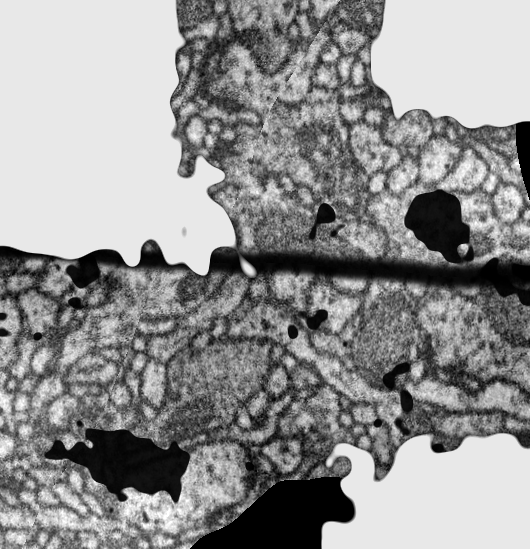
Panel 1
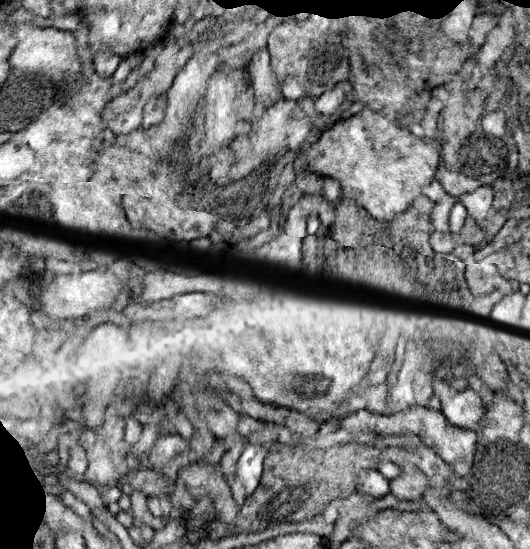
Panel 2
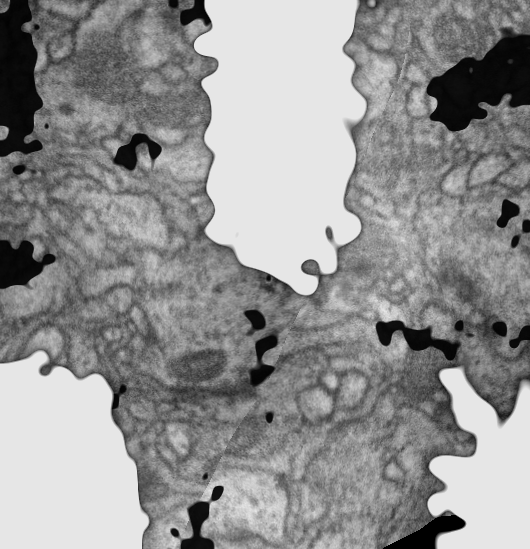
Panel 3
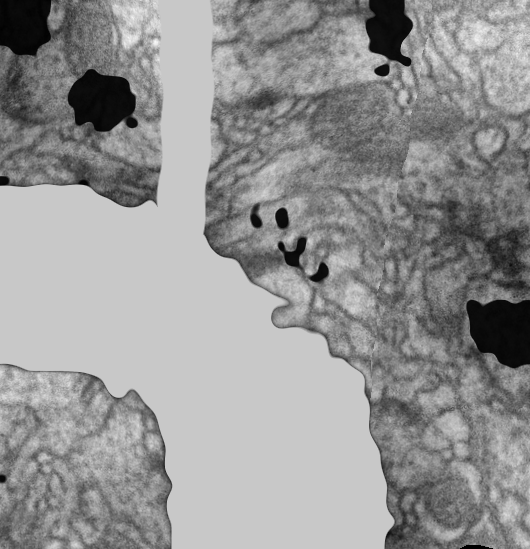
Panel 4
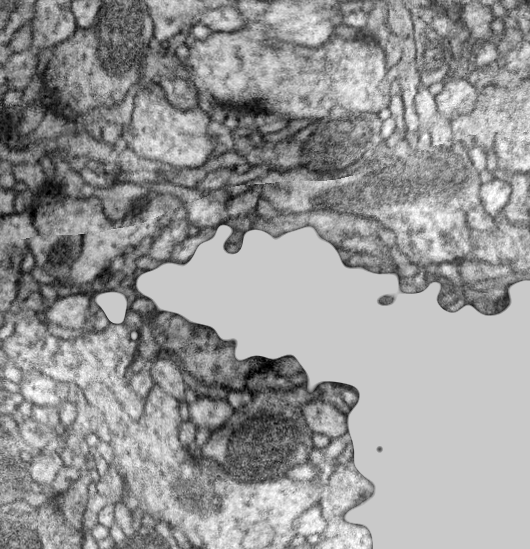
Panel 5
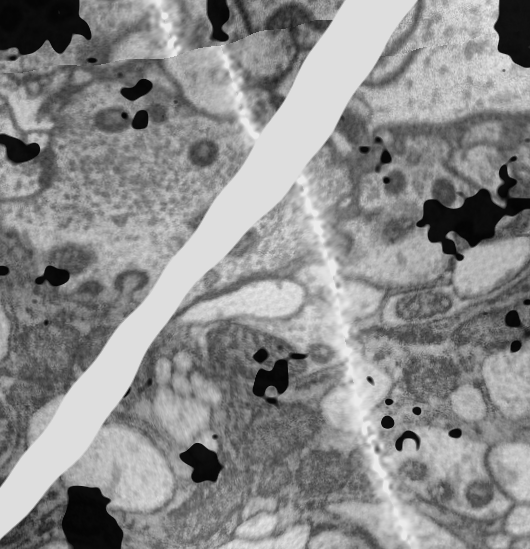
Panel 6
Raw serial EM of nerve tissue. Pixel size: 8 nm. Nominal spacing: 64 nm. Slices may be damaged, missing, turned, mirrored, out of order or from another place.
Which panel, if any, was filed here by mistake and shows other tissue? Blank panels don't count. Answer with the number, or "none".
6

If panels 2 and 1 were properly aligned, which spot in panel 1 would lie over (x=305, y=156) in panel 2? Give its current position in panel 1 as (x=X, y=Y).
(x=194, y=82)

